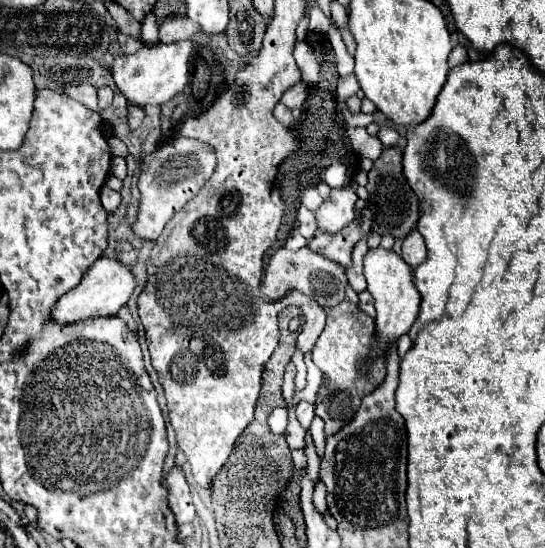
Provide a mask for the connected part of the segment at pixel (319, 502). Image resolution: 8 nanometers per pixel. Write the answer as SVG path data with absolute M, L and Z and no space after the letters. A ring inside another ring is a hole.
M317 478L317 486L315 486L315 494L313 494L313 504L315 508L325 514L327 512L327 506L325 506L325 498L327 498L327 490L325 490L325 484L321 484L321 480Z

